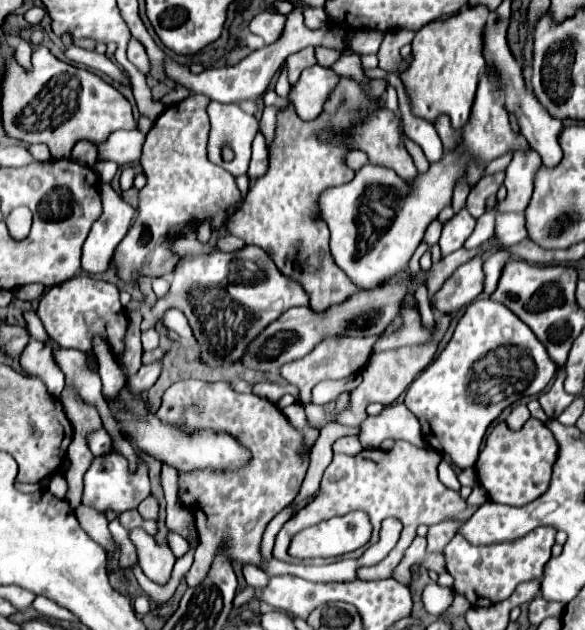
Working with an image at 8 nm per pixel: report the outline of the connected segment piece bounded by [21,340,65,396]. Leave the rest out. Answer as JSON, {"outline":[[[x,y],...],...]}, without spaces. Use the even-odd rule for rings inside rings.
{"outline":[[[31,340],[21,356],[21,366],[25,372],[41,378],[51,396],[59,396],[65,386],[65,376],[53,360],[53,344]]]}

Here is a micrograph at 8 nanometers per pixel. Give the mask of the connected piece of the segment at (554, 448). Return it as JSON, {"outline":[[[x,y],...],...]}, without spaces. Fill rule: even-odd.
{"outline":[[[529,418],[517,432],[509,430],[505,422],[499,422],[485,440],[485,448],[479,454],[477,476],[479,484],[487,490],[491,500],[509,506],[529,504],[539,498],[551,484],[553,464],[557,460],[559,444],[553,432],[539,420]]]}

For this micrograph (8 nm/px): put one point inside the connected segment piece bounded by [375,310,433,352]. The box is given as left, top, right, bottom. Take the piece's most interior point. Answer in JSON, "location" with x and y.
{"location":[412,332]}

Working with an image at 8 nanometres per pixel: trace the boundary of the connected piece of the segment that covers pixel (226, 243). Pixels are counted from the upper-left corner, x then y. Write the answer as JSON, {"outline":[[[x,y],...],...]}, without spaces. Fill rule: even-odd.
{"outline":[[[231,234],[221,236],[221,238],[217,240],[217,248],[219,248],[219,250],[225,250],[225,252],[239,250],[241,246],[245,246],[245,242],[243,242],[243,240],[239,240],[239,238],[235,238],[235,236],[231,236]]]}

